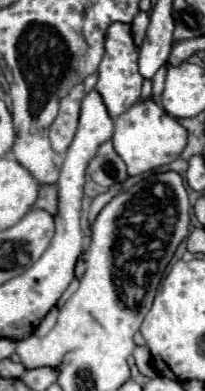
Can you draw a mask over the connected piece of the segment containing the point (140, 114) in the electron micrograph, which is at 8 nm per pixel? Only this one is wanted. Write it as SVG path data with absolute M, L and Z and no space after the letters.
M150 96L148 100L138 100L130 110L114 120L112 142L118 156L126 162L128 176L138 176L174 162L188 142L188 132L162 108L162 104L154 102Z

